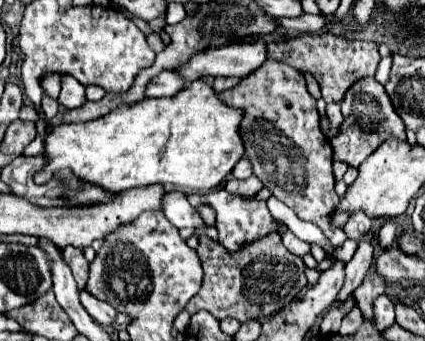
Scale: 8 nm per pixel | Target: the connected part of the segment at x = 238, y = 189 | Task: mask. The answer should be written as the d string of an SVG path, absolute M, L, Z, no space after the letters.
M253 175L253 177L243 179L243 181L239 181L239 179L229 179L229 181L225 183L225 189L227 189L229 193L233 193L233 195L255 197L255 195L263 189L263 183Z

